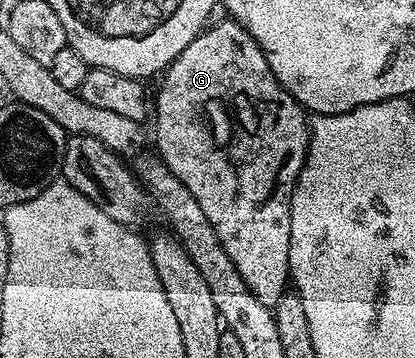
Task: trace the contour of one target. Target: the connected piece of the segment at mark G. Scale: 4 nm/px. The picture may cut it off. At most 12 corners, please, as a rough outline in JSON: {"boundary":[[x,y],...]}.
{"boundary":[[231,18],[154,92],[157,148],[275,309],[310,120]]}

